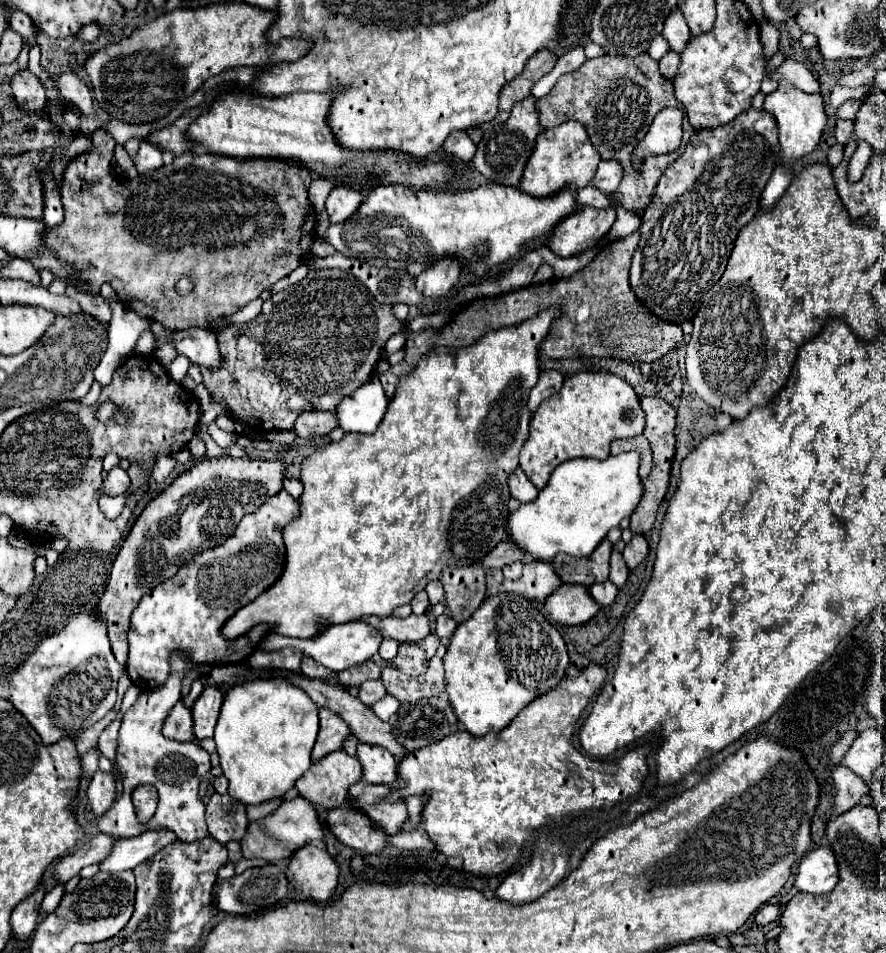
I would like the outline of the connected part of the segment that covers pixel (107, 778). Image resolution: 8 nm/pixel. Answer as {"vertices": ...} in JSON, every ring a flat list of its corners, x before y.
{"vertices":[[99,770,91,778,87,794,89,794,89,804,95,812,95,816,101,816,103,812,107,812,107,808,115,800,115,776,111,772]]}

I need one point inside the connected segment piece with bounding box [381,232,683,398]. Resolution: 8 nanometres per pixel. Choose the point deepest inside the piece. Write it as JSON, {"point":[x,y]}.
{"point":[615,325]}

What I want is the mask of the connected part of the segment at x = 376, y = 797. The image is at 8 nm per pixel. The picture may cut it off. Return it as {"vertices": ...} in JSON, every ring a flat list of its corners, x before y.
{"vertices":[[357,782,349,788,349,804,367,814,375,824,379,824,389,836,397,834,405,820,407,820,407,808,405,801,396,803,387,802,391,788,389,786,373,786,367,782]]}

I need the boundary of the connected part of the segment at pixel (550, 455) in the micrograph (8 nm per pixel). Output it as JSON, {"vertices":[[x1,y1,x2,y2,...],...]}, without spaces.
{"vertices":[[579,372,567,378,557,396,547,398,531,418,529,424,529,440,523,444,519,466,529,476,529,480,541,490,547,486,551,472,573,458,599,458,605,460,609,456,609,444,613,438,633,438,643,432,643,410,631,386,613,374,607,372]]}

